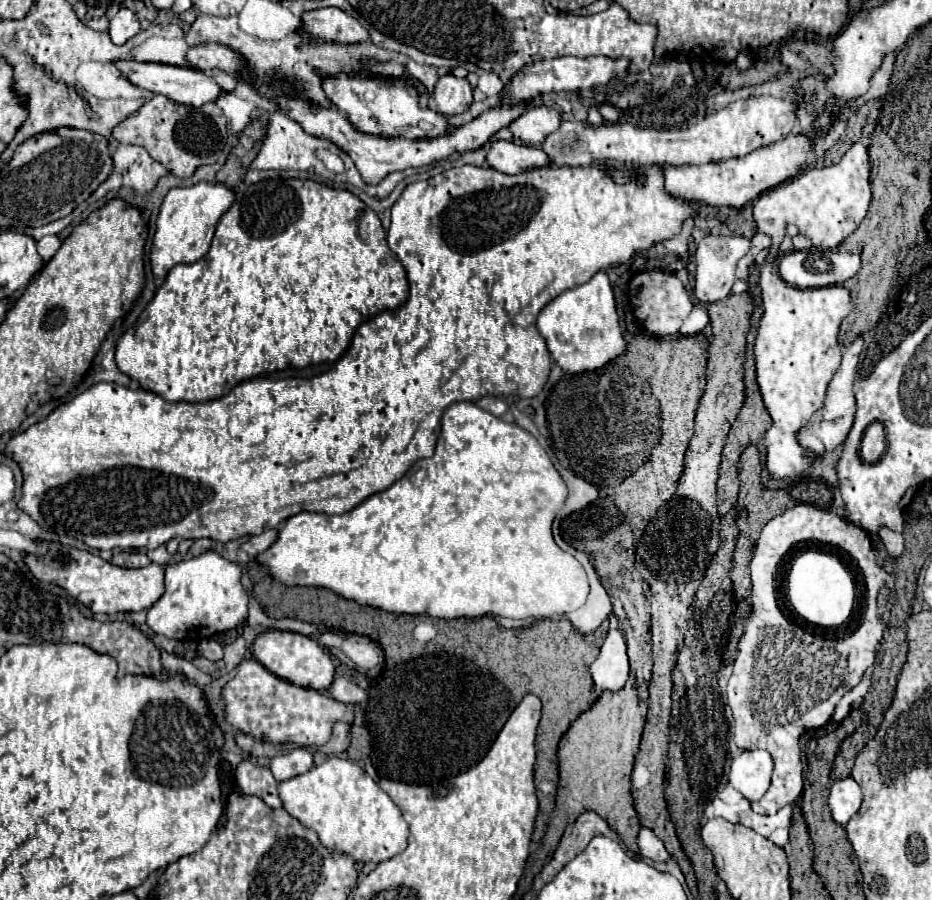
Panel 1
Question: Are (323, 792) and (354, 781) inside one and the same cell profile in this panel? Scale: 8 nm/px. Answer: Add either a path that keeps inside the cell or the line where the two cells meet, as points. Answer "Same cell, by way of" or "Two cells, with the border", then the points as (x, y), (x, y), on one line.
Same cell, by way of (345, 804)

